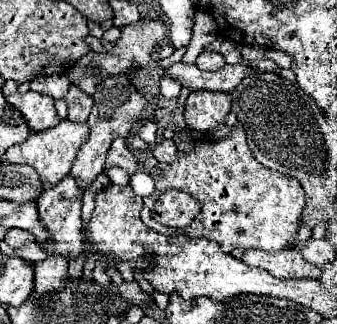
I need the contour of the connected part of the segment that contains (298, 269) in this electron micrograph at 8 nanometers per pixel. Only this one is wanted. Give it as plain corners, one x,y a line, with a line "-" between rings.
287,248
279,252
261,252
261,250
245,250
243,262
249,266
257,266
267,270
277,278
319,278
321,270
309,266
297,248

